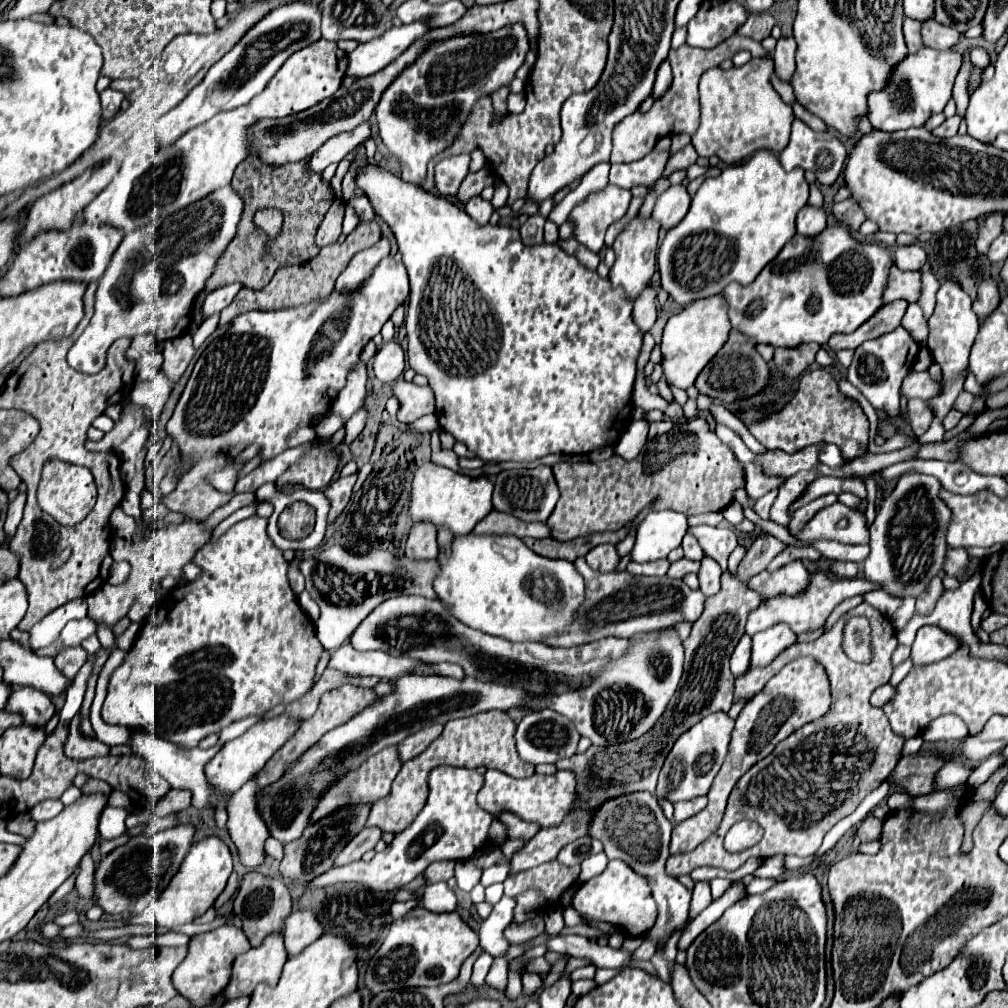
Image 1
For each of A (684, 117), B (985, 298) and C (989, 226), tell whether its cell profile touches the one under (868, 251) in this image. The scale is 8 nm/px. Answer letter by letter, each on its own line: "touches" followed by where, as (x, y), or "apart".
A: apart
B: apart
C: apart

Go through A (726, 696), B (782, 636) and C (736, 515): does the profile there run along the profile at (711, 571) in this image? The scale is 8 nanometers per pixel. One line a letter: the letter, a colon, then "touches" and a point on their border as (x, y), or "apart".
A: touches (720, 585)
B: apart
C: apart

